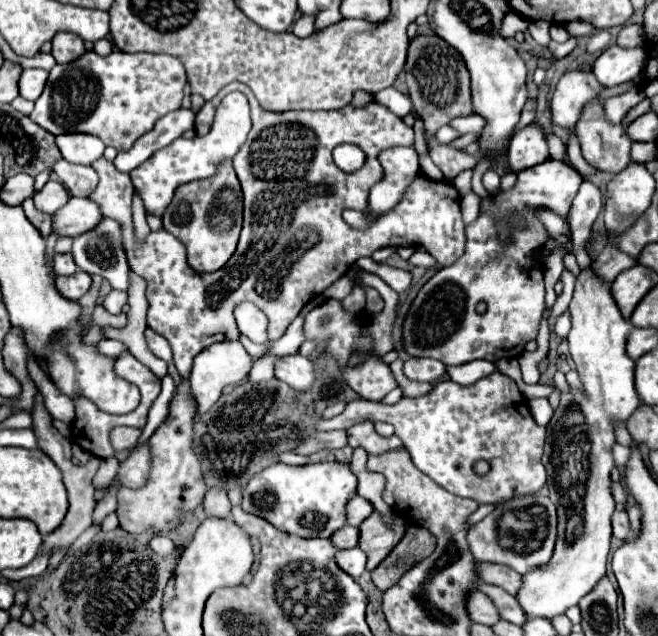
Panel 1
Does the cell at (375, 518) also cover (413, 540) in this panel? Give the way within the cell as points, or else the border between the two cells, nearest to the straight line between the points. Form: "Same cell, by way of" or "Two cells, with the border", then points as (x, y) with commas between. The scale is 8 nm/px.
Two cells, with the border (370, 571), (373, 571), (403, 539), (409, 524)

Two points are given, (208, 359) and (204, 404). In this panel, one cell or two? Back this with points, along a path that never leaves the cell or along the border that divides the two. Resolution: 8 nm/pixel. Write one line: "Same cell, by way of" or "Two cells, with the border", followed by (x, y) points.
Same cell, by way of (213, 382)

